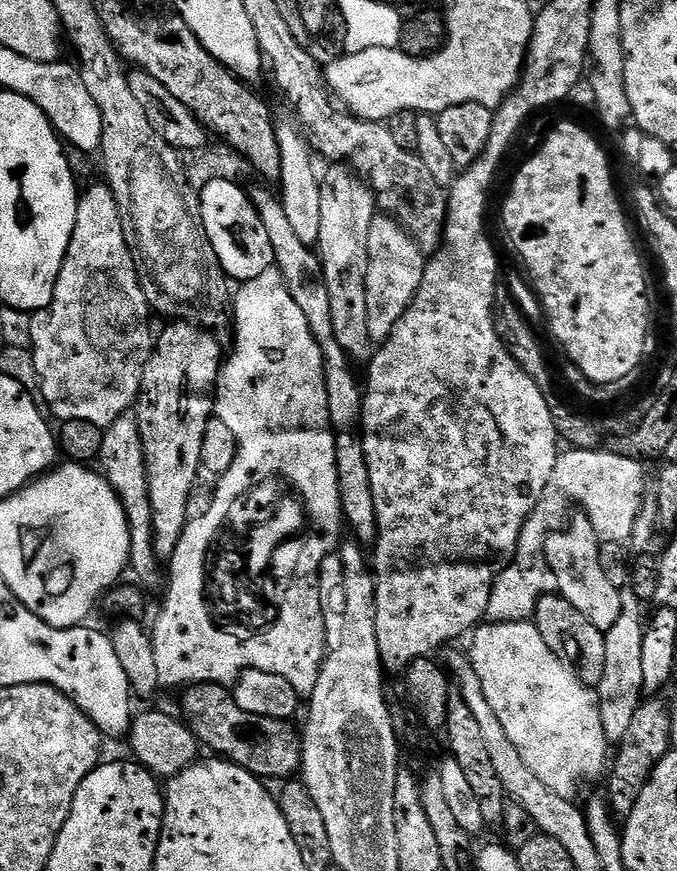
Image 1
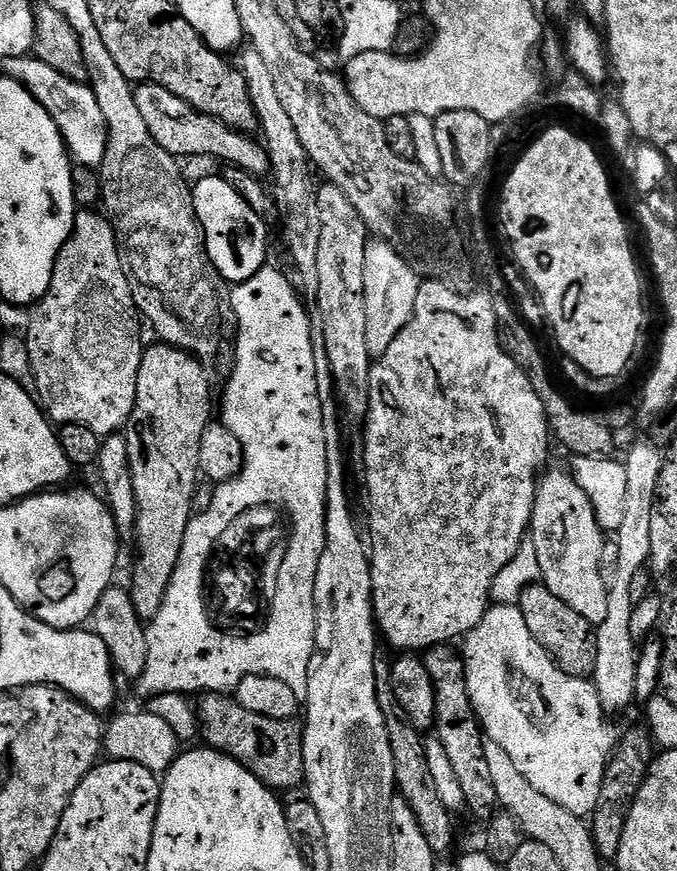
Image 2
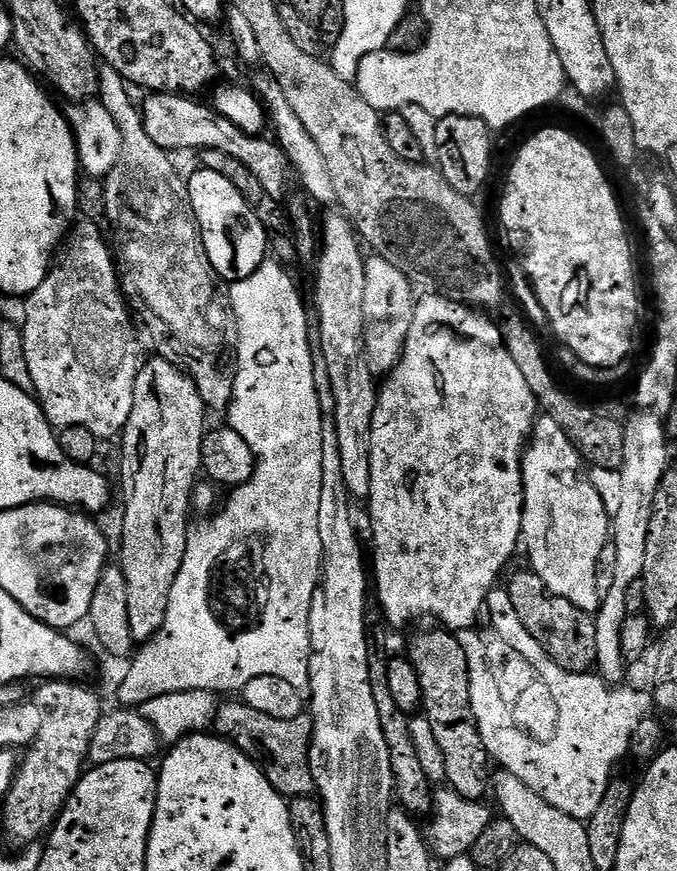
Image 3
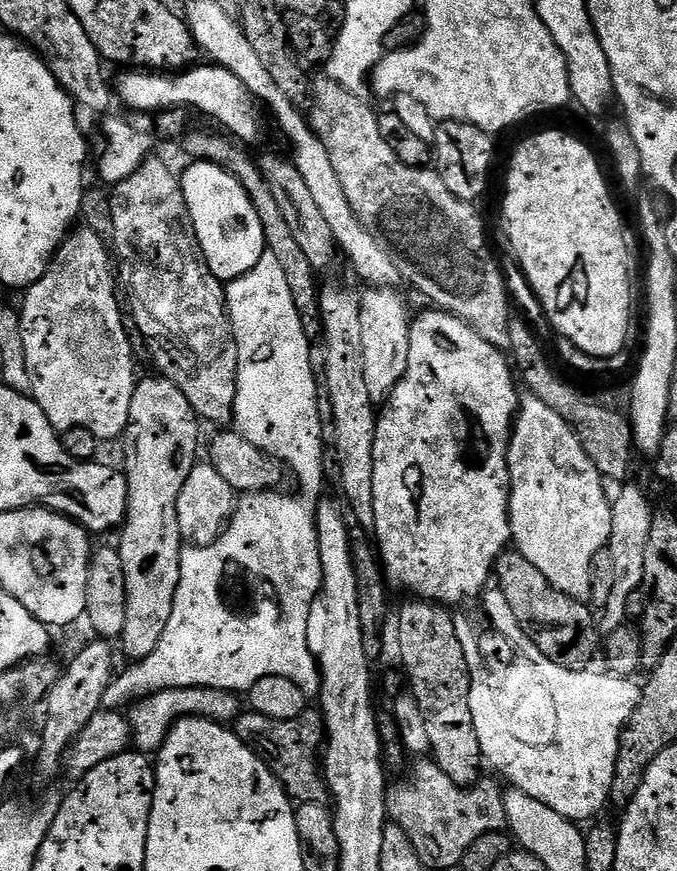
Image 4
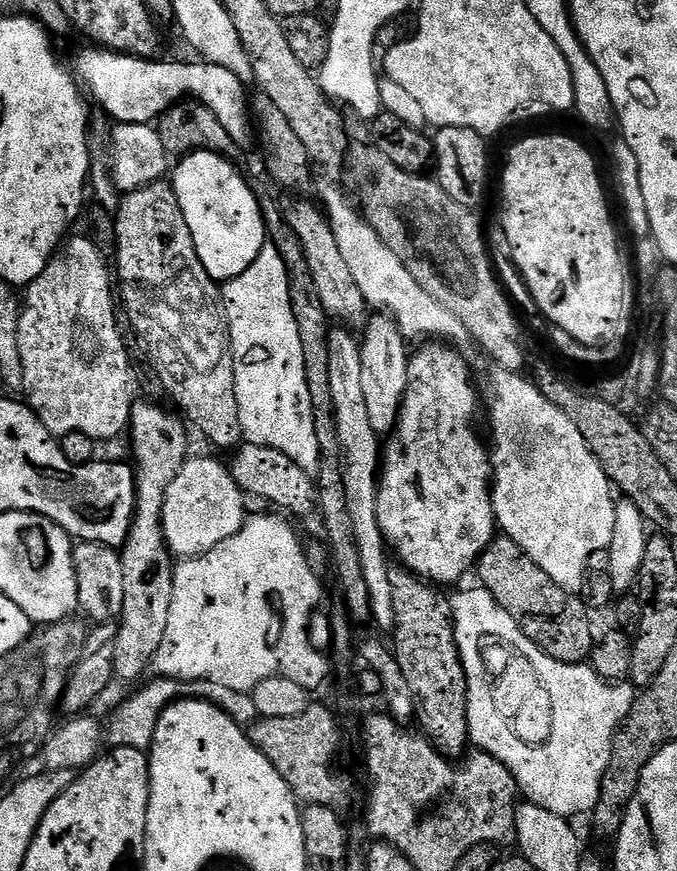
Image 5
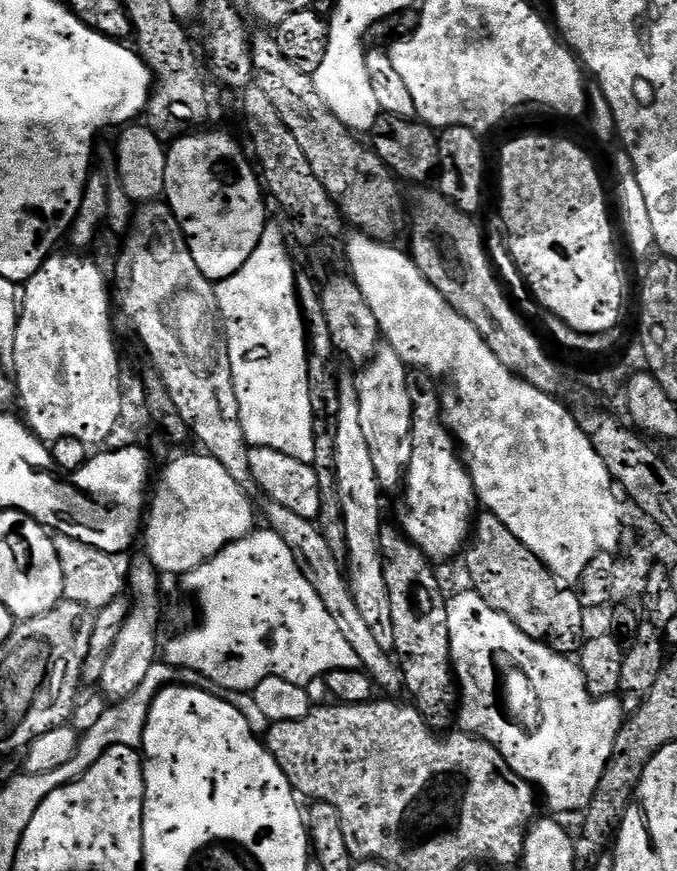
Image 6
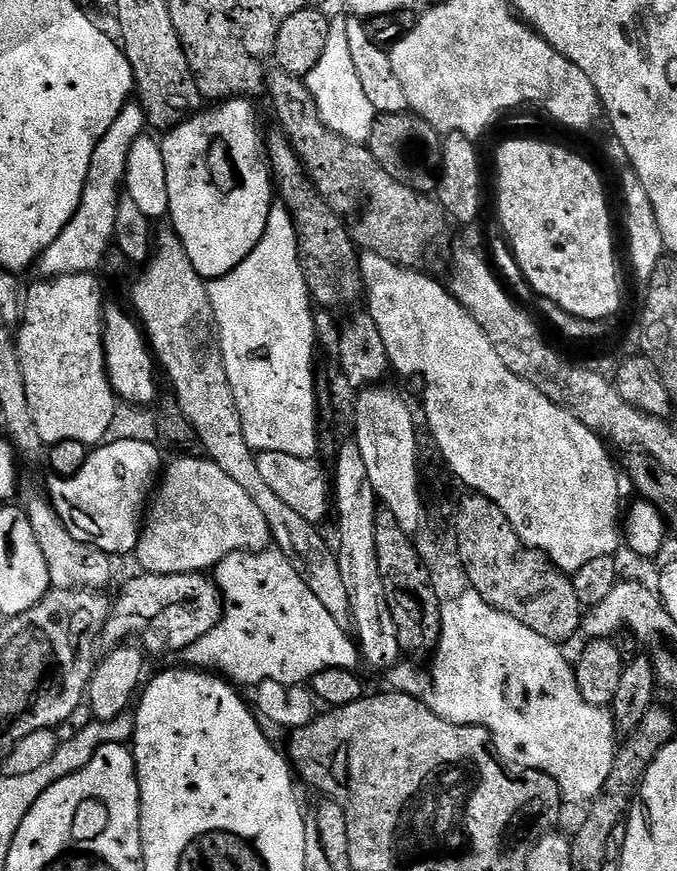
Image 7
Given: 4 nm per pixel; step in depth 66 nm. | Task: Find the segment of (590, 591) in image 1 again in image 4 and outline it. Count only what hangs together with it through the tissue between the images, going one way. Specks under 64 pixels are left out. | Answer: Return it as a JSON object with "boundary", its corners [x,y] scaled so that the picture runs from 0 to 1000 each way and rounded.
{"boundary":[[[784,452],[770,458],[768,471],[756,488],[756,501],[750,505],[750,538],[756,550],[750,558],[750,598],[761,633],[770,634],[777,645],[795,650],[795,654],[806,659],[812,673],[842,687],[867,690],[877,636],[898,628],[901,618],[904,581],[901,572],[892,566],[894,548],[886,545],[877,530],[871,530],[860,507],[836,480]]]}

